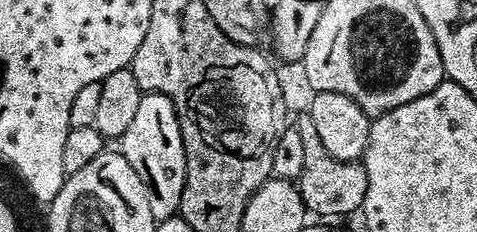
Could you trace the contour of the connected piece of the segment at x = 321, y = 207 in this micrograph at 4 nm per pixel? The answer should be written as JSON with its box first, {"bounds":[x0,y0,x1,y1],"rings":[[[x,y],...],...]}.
{"bounds":[294,113,366,215],"rings":[[[300,113],[294,126],[303,146],[302,173],[298,180],[300,196],[305,208],[316,215],[352,215],[361,210],[366,201],[366,169],[360,161],[338,161],[322,145],[314,121],[307,113]]]}

